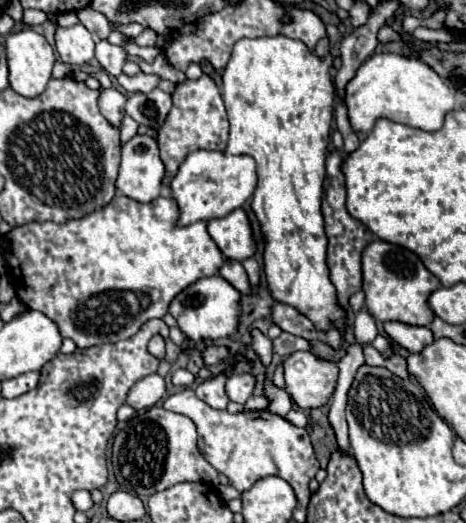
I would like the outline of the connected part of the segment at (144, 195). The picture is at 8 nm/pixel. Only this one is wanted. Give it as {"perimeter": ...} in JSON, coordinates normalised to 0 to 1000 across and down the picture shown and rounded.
{"perimeter":[[[292,258],[262,281],[258,335],[249,358],[279,380],[322,388],[343,377],[352,312],[339,296],[339,273],[322,258]]]}

